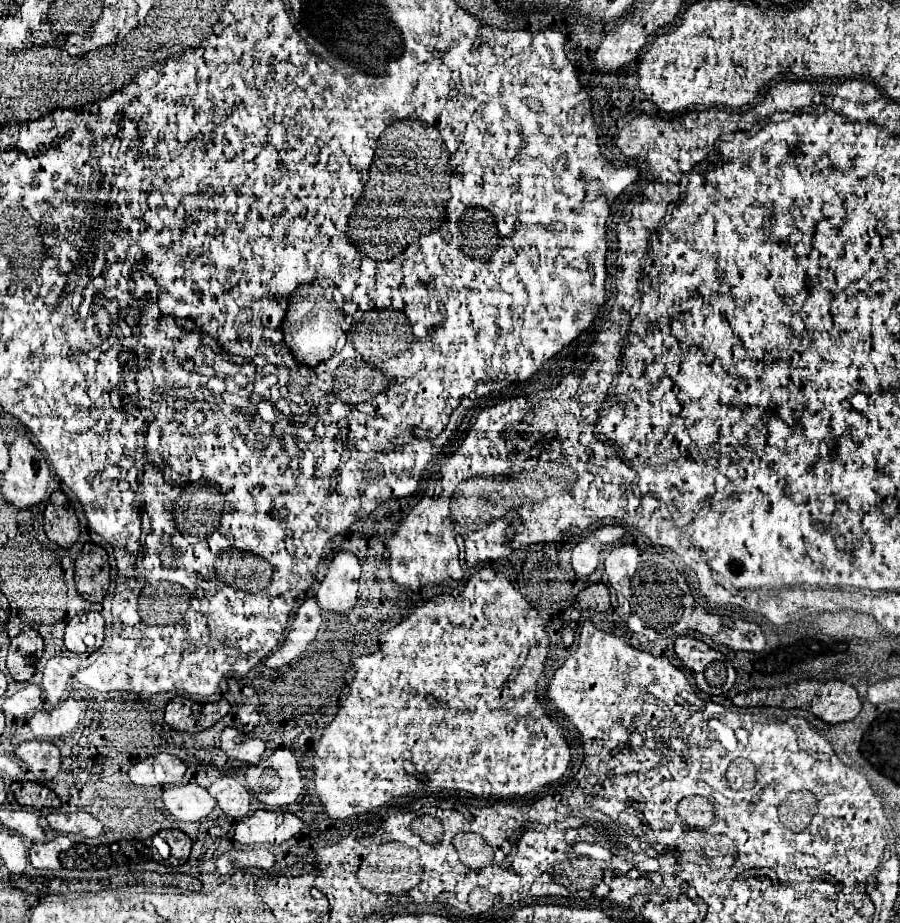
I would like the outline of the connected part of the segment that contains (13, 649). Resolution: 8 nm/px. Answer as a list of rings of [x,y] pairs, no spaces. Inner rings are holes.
[[[23,628],[9,646],[7,668],[17,682],[25,682],[33,676],[37,662],[43,654],[43,638],[31,628]]]

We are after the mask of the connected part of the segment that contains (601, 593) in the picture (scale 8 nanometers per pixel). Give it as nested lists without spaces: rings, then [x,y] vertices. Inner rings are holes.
[[[591,582],[585,590],[579,592],[577,596],[579,600],[579,608],[581,610],[595,610],[595,612],[601,612],[601,610],[607,610],[609,608],[609,588],[605,584],[595,584]]]

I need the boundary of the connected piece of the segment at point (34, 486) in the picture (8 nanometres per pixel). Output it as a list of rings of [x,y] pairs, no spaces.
[[[19,436],[9,448],[11,468],[3,474],[3,496],[17,508],[35,506],[45,498],[49,484],[49,466],[41,458],[41,452]]]

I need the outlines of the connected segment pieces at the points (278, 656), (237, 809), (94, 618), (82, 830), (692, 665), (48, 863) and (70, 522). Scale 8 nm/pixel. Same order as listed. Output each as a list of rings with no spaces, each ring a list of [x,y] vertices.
[[[305,598],[295,614],[295,620],[291,624],[291,630],[289,630],[283,646],[267,658],[267,666],[279,668],[283,664],[289,664],[295,656],[301,656],[307,650],[307,646],[315,640],[317,632],[321,630],[323,618],[327,618],[327,616],[321,612],[317,600]]]
[[[223,778],[209,786],[209,794],[217,800],[219,808],[225,808],[225,814],[241,820],[249,814],[249,792],[235,780]]]
[[[99,612],[77,614],[65,626],[65,648],[69,652],[95,652],[103,644],[105,620]]]
[[[51,814],[49,816],[49,824],[55,828],[55,830],[61,830],[61,832],[75,832],[75,834],[83,834],[83,836],[89,836],[89,838],[95,838],[103,832],[103,824],[93,818],[91,814]]]
[[[691,636],[677,638],[677,642],[675,642],[675,654],[681,658],[681,662],[683,662],[695,676],[697,676],[699,672],[703,672],[709,662],[718,660],[727,664],[727,658],[723,656],[721,652],[709,648],[705,642],[701,642],[701,640],[697,640],[697,638],[691,638]]]
[[[59,834],[55,840],[47,842],[47,844],[33,844],[33,848],[29,850],[29,860],[33,864],[33,868],[43,868],[43,870],[57,870],[59,866],[59,848],[69,850],[71,844],[71,836],[63,836]]]
[[[61,490],[51,494],[43,518],[45,518],[45,532],[51,542],[55,542],[61,548],[69,548],[77,542],[79,520],[75,516],[69,498]]]

